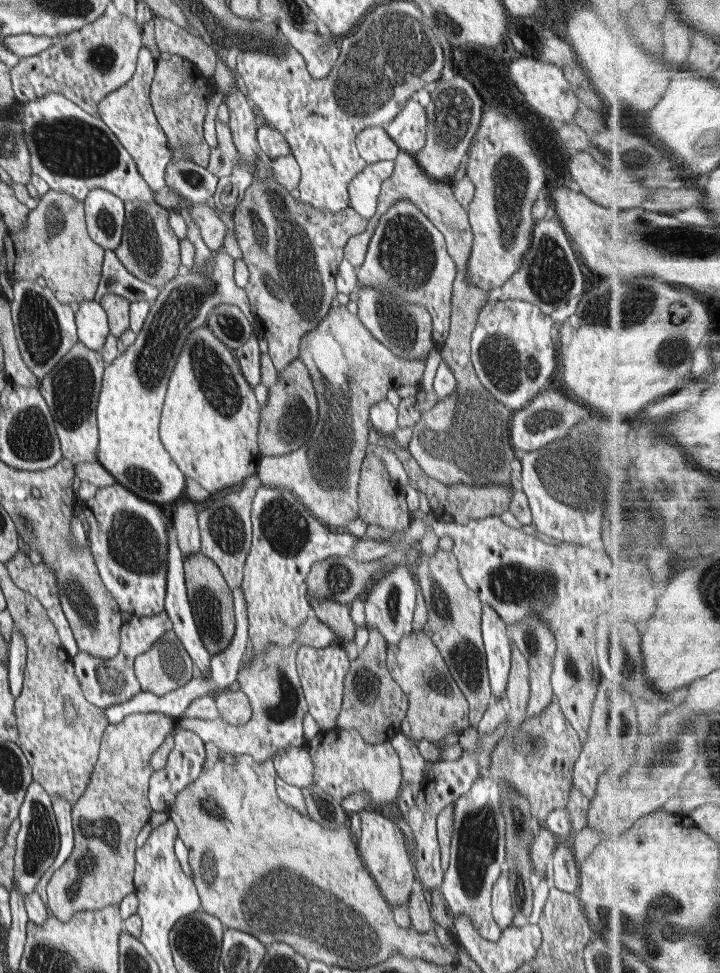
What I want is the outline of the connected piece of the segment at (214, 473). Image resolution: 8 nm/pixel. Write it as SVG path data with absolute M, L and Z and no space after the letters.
M207 325L192 330L169 378L159 424L160 440L185 479L196 480L214 496L228 486L261 474L263 458L260 456L258 438L260 421L260 404L253 387L242 376L233 351L218 341Z

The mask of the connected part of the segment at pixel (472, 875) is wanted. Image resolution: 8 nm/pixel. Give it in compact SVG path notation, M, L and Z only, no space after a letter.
M492 776L478 777L470 790L454 802L453 834L448 871L443 873L439 890L456 915L470 918L482 938L492 943L500 940L503 930L492 914L491 892L503 868L506 851L504 816L500 810L500 789Z

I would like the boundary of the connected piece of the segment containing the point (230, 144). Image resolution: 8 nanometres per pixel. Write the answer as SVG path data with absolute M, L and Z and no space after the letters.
M216 119L216 134L218 145L211 148L209 162L207 164L208 172L217 177L230 176L233 166L239 162L239 152L237 151L233 134L230 132L229 124L224 124Z

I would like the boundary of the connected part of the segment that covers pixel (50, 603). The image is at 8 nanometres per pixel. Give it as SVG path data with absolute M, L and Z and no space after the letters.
M19 550L10 562L5 564L9 575L25 593L30 593L41 606L57 628L63 649L72 658L80 650L74 638L71 626L60 605L56 579L52 569L47 564L32 565L28 555Z

